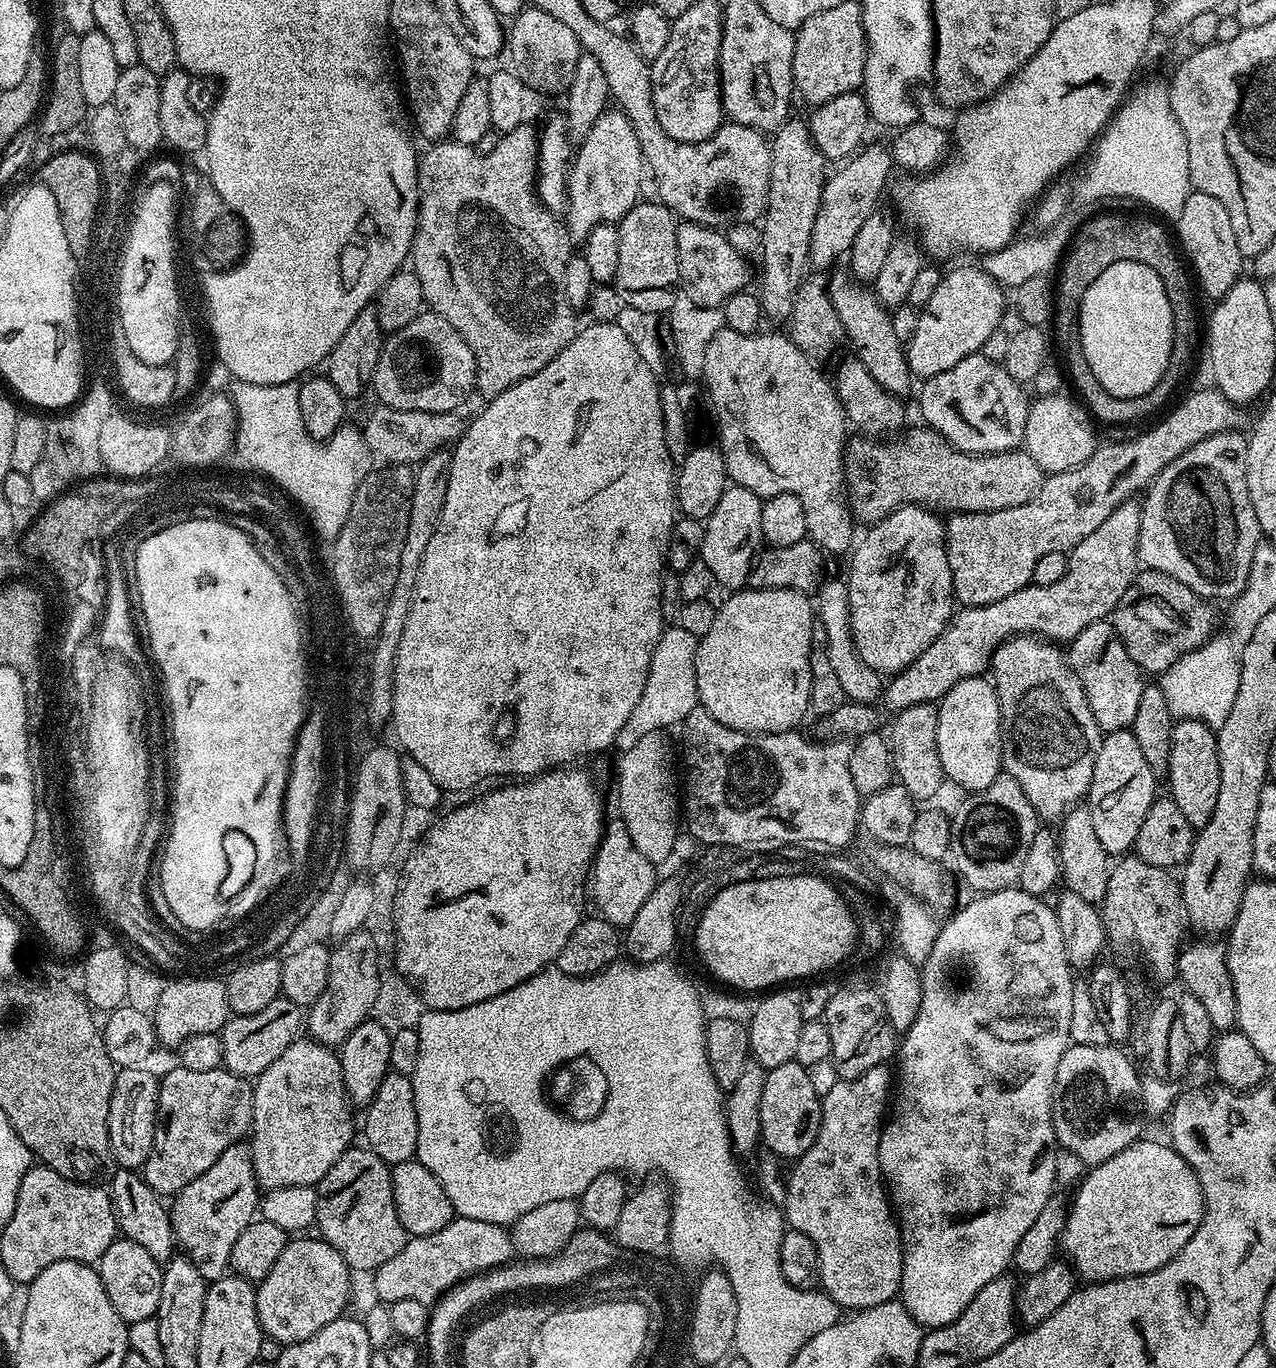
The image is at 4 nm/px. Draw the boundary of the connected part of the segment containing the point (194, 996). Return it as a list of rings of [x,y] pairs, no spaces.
[[[201,975],[194,980],[178,979],[182,978],[176,978],[173,984],[172,981],[165,983],[156,1011],[151,1013],[157,1041],[172,1050],[179,1049],[180,1045],[198,1034],[219,1033],[230,1016],[223,979],[210,975]]]

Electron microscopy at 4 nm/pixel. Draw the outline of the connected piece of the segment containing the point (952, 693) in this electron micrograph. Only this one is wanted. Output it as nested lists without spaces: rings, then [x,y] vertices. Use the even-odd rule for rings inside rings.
[[[971,676],[940,697],[938,714],[938,758],[942,758],[942,770],[965,793],[986,790],[994,778],[1002,774],[1002,742],[1000,741],[1000,707],[996,697],[996,685],[984,676]]]

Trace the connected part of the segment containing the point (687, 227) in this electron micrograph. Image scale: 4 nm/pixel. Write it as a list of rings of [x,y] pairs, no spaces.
[[[680,222],[676,226],[676,237],[678,238],[679,291],[683,299],[703,308],[719,309],[733,294],[743,292],[749,287],[749,261],[730,246],[723,231],[709,230],[703,224]]]

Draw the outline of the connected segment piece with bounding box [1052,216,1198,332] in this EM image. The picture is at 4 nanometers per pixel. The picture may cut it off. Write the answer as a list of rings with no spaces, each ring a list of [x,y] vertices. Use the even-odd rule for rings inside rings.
[[[1098,216],[1088,221],[1075,236],[1065,258],[1061,259],[1058,273],[1060,279],[1054,282],[1054,313],[1052,332],[1073,332],[1079,328],[1081,297],[1089,288],[1090,282],[1102,274],[1114,262],[1136,261],[1150,266],[1164,284],[1166,298],[1169,299],[1171,312],[1178,312],[1174,300],[1184,300],[1190,312],[1198,310],[1194,286],[1189,271],[1179,254],[1177,245],[1165,228],[1156,222],[1136,222],[1116,216]]]

